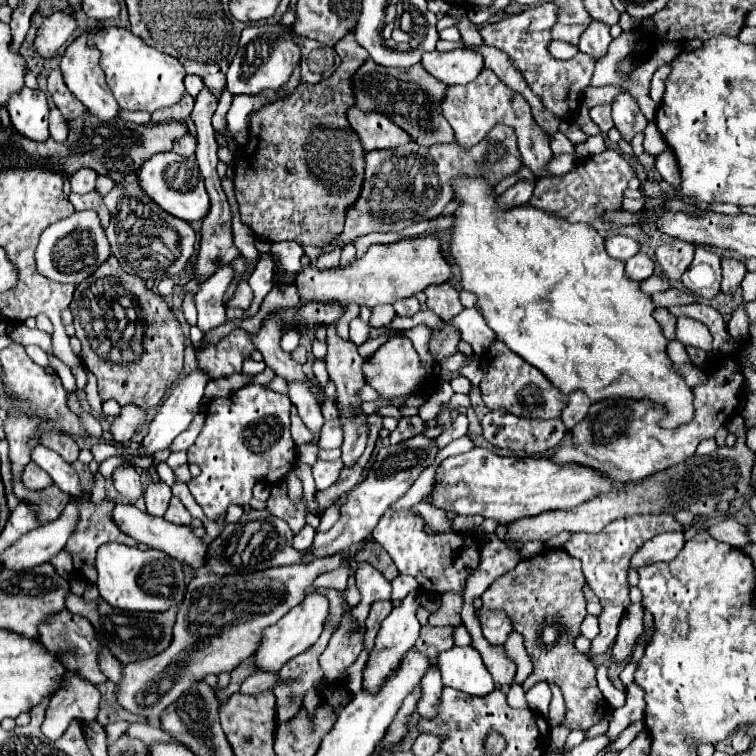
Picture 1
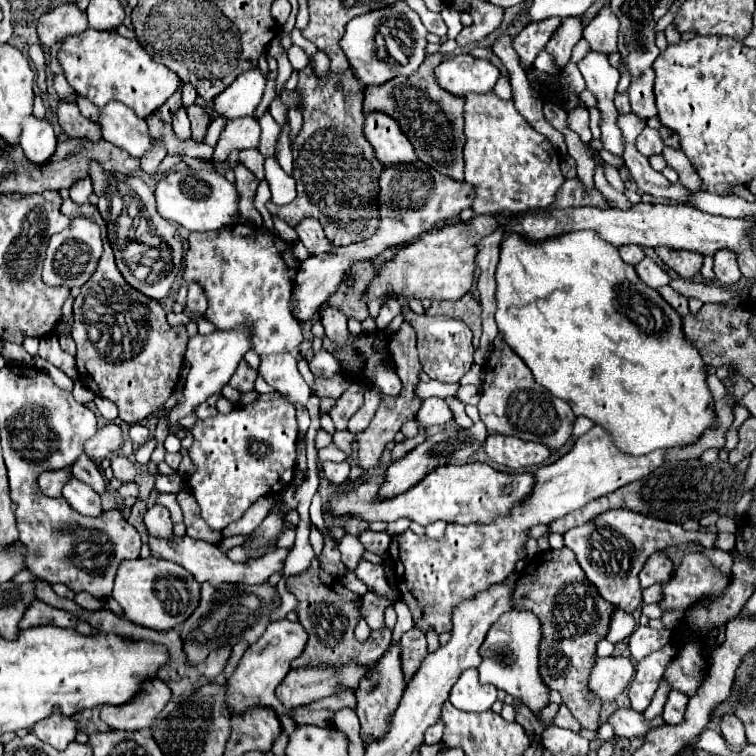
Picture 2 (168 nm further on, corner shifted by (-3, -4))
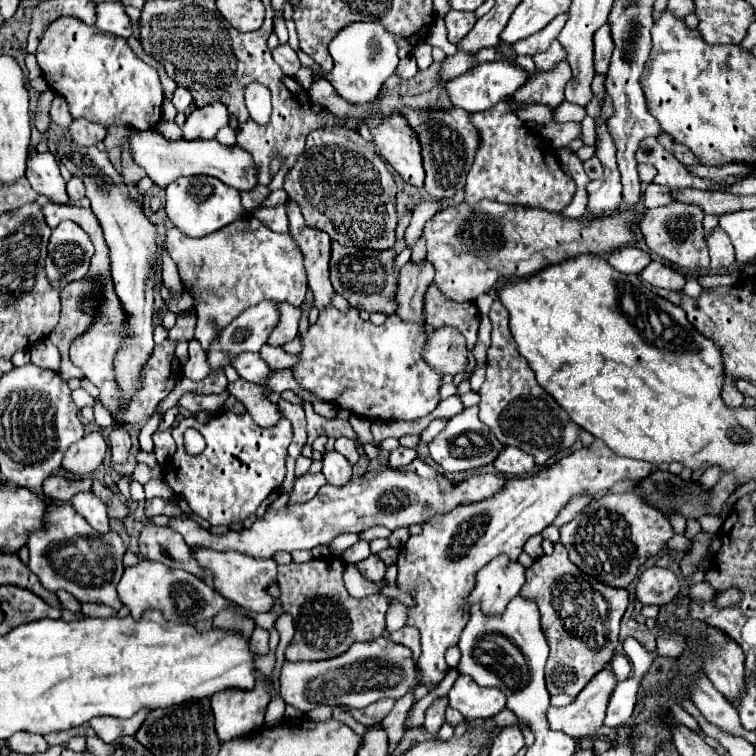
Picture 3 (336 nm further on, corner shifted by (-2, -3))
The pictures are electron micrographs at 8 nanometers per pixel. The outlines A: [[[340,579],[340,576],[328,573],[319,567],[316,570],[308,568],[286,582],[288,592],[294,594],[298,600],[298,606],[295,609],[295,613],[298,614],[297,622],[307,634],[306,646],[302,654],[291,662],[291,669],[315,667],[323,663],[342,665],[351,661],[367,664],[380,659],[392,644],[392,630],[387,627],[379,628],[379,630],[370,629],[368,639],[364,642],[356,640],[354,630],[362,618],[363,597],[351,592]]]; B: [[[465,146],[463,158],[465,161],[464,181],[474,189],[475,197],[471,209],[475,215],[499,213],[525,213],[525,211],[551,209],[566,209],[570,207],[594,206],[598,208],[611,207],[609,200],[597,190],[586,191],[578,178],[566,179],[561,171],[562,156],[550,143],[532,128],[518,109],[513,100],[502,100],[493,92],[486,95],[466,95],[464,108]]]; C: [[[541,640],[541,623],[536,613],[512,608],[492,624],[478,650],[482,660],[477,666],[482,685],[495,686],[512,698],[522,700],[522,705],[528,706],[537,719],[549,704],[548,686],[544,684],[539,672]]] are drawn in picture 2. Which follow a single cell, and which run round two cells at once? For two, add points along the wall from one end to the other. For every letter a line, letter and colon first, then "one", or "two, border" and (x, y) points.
A: one
B: two, border (566, 179), (559, 187), (556, 199), (550, 207)
C: one

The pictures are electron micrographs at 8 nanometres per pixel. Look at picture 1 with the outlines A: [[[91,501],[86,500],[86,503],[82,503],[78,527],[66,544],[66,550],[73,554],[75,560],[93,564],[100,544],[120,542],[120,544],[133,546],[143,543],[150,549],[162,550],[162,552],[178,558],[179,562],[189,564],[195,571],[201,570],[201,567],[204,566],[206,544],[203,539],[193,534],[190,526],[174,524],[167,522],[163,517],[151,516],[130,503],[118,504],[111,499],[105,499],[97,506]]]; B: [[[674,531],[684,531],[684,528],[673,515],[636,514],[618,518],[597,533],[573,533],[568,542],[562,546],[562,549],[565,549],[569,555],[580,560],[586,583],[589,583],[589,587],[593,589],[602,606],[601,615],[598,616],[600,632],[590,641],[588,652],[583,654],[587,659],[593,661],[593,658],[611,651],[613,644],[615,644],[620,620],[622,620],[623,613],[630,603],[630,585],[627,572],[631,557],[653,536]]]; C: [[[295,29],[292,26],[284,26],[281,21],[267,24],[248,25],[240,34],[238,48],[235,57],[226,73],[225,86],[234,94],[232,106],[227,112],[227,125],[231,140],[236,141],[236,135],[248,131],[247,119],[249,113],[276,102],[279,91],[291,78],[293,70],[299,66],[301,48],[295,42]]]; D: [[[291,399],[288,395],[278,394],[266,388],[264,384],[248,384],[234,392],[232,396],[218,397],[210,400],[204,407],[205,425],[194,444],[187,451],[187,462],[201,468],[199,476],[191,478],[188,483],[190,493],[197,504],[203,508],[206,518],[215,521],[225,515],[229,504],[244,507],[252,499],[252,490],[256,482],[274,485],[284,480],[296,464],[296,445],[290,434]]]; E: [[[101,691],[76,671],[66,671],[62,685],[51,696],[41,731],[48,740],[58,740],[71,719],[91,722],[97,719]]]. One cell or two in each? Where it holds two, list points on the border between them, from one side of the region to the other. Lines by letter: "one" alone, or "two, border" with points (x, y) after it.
A: two, border (114, 503), (111, 506), (110, 514), (112, 521), (121, 531), (137, 543)
B: one
C: two, border (279, 89), (264, 88), (260, 92), (234, 95)
D: one
E: one

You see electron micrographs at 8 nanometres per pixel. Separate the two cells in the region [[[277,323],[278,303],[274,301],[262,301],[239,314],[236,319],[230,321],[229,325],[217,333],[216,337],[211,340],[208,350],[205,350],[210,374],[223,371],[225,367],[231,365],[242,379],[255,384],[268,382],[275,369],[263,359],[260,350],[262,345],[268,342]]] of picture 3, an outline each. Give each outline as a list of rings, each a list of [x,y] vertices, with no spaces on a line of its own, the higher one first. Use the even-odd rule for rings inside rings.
[[[262,301],[239,314],[236,319],[230,321],[229,325],[217,333],[216,337],[211,340],[208,350],[205,350],[210,374],[223,371],[225,367],[231,364],[232,359],[243,353],[260,352],[262,345],[268,342],[277,323],[278,303],[274,301]]]
[[[260,352],[243,353],[232,359],[230,365],[236,369],[239,377],[255,384],[268,382],[275,370]]]

